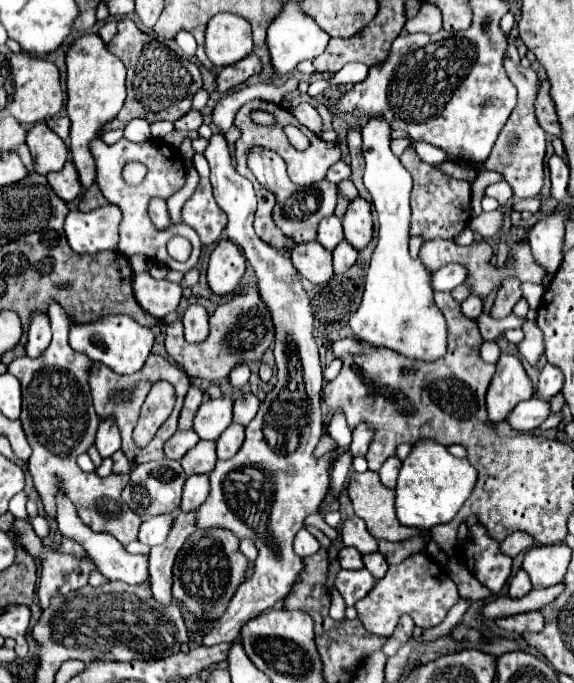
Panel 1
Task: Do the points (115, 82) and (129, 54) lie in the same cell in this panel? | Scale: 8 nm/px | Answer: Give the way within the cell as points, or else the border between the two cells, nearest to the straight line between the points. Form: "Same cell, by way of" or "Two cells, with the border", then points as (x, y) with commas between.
Two cells, with the border (100, 135), (103, 125), (117, 116), (126, 99), (126, 67), (116, 55), (113, 55), (107, 49), (107, 44)

